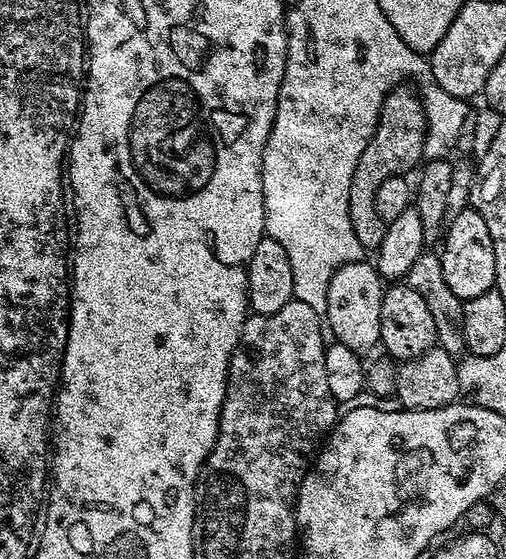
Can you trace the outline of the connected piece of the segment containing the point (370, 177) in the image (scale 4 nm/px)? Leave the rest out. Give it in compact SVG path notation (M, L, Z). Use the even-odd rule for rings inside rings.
M401 84L384 98L372 138L362 148L358 164L354 164L354 177L350 180L350 228L354 228L357 247L364 252L374 252L382 244L385 223L374 205L378 187L391 178L411 175L411 170L424 158L424 141L428 125L424 115L421 95L411 90L411 85Z

